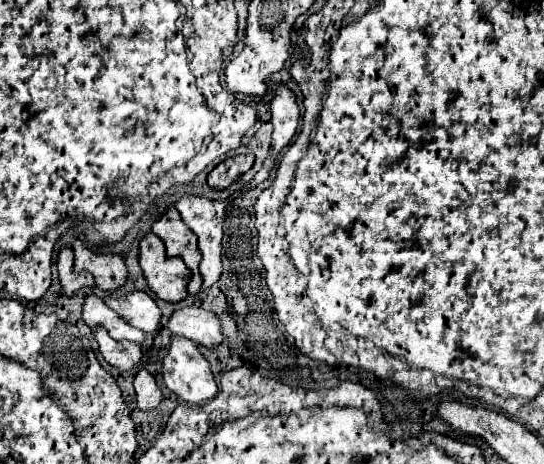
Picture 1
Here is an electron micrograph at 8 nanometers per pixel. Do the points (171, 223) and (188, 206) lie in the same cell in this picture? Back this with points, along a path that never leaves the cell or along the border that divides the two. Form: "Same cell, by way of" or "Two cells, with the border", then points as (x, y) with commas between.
Two cells, with the border (174, 208), (177, 208), (177, 211), (179, 211), (185, 225), (198, 237), (198, 248), (201, 256), (199, 269), (203, 278), (203, 291)

